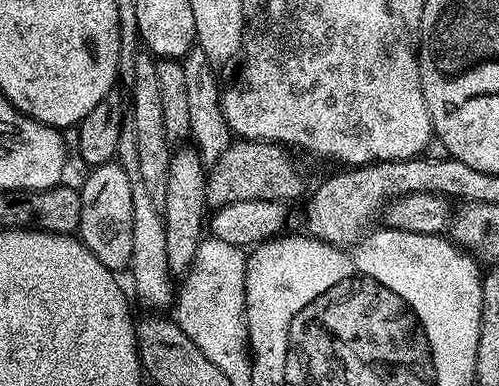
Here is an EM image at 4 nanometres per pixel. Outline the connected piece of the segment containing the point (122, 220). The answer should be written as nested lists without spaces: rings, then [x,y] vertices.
[[[116,160],[106,165],[95,165],[88,170],[85,182],[79,185],[81,194],[81,227],[79,240],[103,263],[103,267],[114,271],[128,270],[131,259],[131,179],[126,166],[117,165]]]

